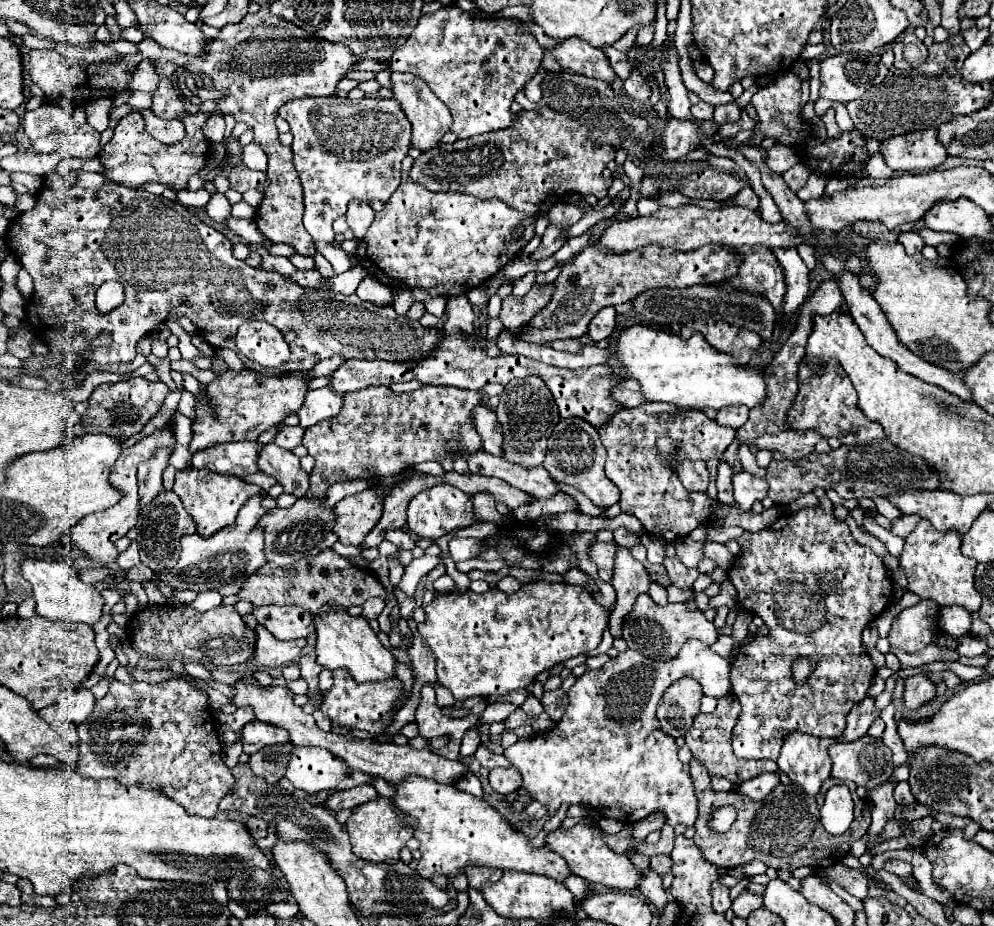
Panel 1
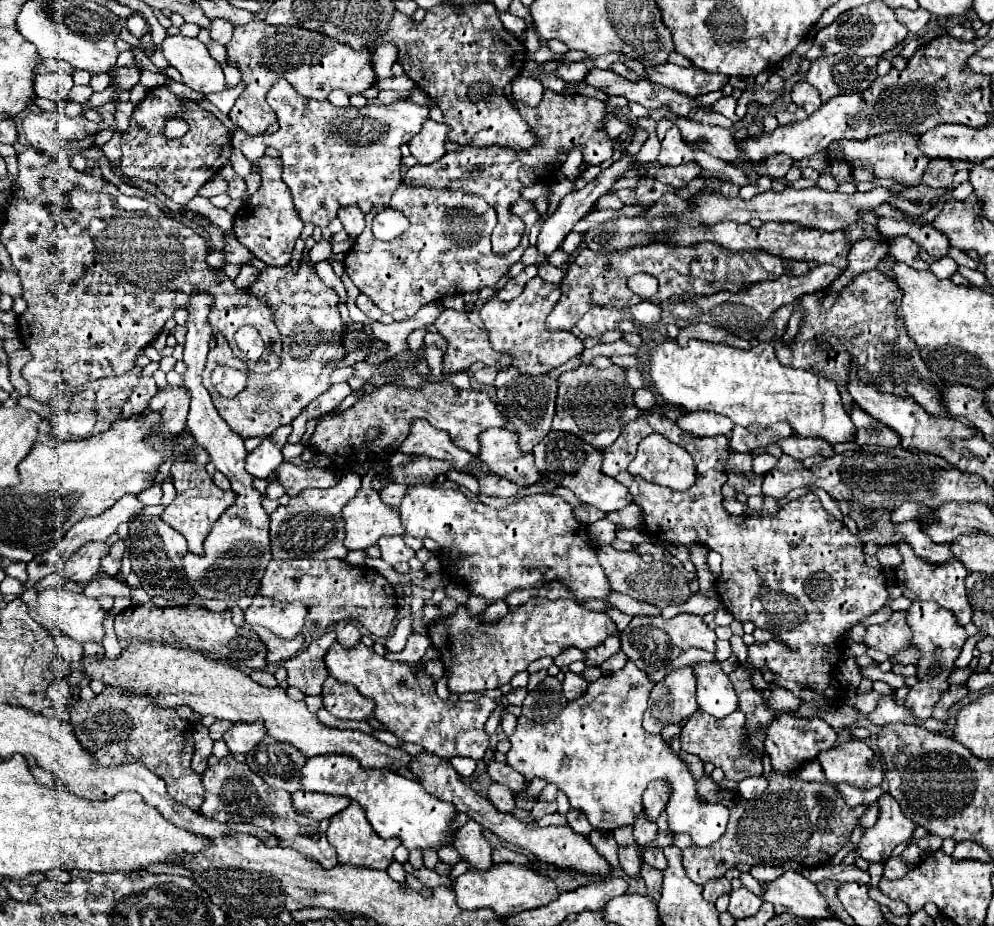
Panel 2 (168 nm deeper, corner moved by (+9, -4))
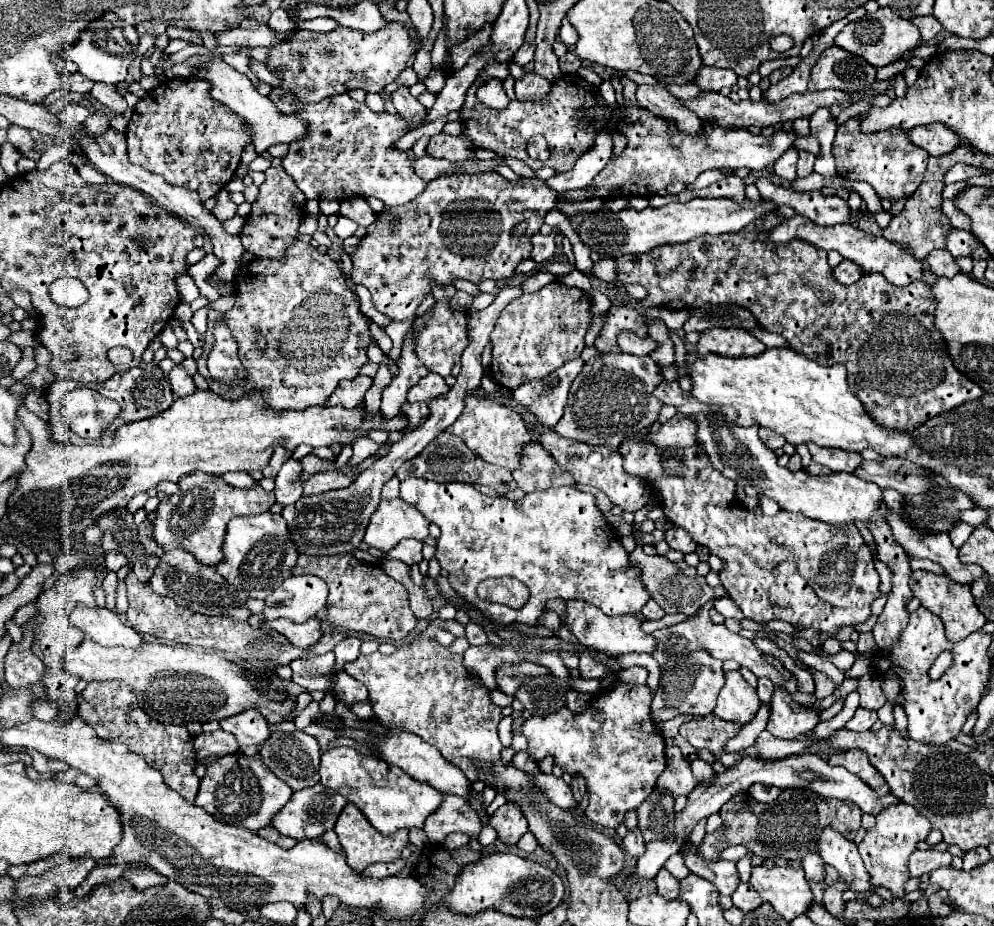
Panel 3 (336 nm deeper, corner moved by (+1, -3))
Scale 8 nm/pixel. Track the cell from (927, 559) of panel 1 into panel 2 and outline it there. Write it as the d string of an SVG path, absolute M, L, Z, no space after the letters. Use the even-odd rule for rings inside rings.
M898 544L898 550L904 558L904 562L896 568L896 584L898 584L898 588L902 588L902 594L906 598L910 598L912 602L932 600L932 602L940 604L942 608L950 610L956 616L960 626L966 626L972 618L972 608L968 604L968 596L964 590L964 578L968 574L964 564L960 564L958 560L952 560L952 562L944 564L944 568L932 568L932 564L924 564L924 560L920 560L912 552L912 548L908 548L908 544Z

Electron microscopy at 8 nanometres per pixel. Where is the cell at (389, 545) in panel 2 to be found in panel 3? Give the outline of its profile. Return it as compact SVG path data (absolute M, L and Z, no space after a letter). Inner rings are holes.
M404 539L400 541L392 551L384 553L382 559L398 559L406 565L414 565L422 561L422 541L416 539Z

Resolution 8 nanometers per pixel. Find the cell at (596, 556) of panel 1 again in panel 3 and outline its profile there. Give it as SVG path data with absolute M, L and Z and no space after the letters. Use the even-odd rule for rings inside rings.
M636 547L630 553L630 563L632 567L640 569L640 581L644 583L644 587L648 589L648 593L652 595L652 599L666 611L666 613L684 613L684 615L694 615L708 599L716 599L726 595L726 591L722 587L714 589L706 583L706 579L702 575L696 573L694 567L690 567L686 561L680 563L670 563L666 557L650 557L642 551L642 547Z

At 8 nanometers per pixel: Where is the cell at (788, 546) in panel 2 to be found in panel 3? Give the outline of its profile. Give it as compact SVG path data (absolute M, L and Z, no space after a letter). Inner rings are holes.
M632 437L620 443L618 451L624 457L624 471L652 485L654 495L656 499L660 499L658 503L672 525L686 529L694 543L706 545L714 555L726 561L726 569L722 569L720 579L744 617L752 621L780 619L790 625L812 627L832 635L836 635L838 629L850 623L864 623L870 617L870 605L880 597L880 577L874 569L874 557L868 551L856 525L828 525L802 513L790 513L784 509L778 511L774 517L738 509L734 503L734 481L722 477L722 473L712 467L702 447L682 447L680 451L676 451L676 447L674 451L666 451L666 447L660 447L660 451L656 449L658 447L652 447L652 443L644 443L644 437ZM670 455L684 459L684 477L664 475L660 461L662 457Z

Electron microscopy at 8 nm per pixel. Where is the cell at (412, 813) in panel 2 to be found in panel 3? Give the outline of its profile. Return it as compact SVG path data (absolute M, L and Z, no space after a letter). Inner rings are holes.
M334 747L322 753L320 783L354 803L382 835L392 835L398 829L422 829L424 819L442 803L442 795L434 787L412 779L396 765L362 755L352 747Z

